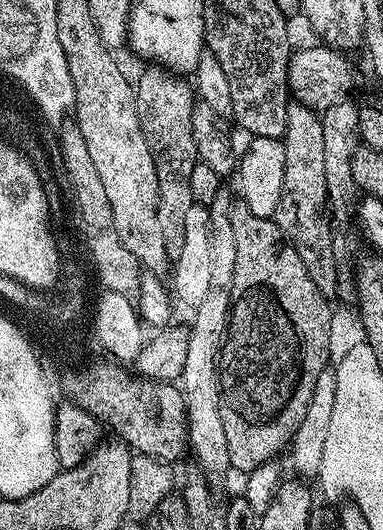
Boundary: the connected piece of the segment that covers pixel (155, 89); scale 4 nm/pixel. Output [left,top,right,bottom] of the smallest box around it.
[134,63,198,259]

